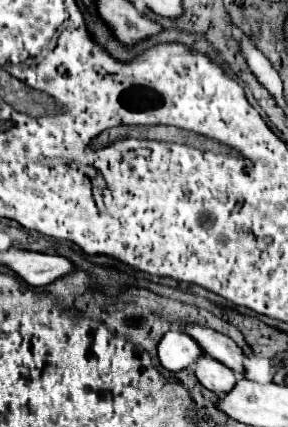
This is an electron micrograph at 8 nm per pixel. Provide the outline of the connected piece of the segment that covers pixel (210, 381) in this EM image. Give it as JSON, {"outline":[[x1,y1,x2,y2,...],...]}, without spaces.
{"outline":[[199,355,199,359,195,361,195,377,215,395,225,395,225,391,229,391,229,387,233,387,233,383,237,381,231,369,227,369,217,359,211,359,209,355]]}

